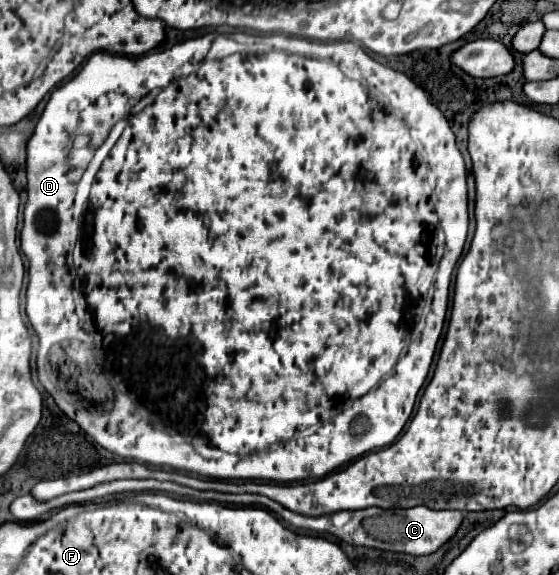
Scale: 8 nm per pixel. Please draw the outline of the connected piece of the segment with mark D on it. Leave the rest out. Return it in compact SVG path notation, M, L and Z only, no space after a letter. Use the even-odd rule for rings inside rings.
M233 27L232 33L216 32L208 53L207 49L209 49L209 35L187 39L183 43L173 45L171 49L153 51L153 53L145 53L139 57L113 55L113 53L103 53L103 51L93 53L73 79L69 79L65 85L61 85L59 89L51 93L51 99L47 101L47 107L43 115L39 117L35 133L27 143L27 179L29 179L27 195L29 197L25 203L25 225L21 229L21 251L31 263L31 287L27 285L25 311L27 311L27 319L35 335L39 337L39 353L37 353L39 381L53 395L55 403L61 407L61 411L69 419L77 421L79 427L87 435L91 435L101 447L105 447L107 451L119 457L125 457L137 463L147 463L153 467L171 467L171 469L201 475L201 455L195 449L217 447L219 451L241 455L243 461L235 465L233 471L225 471L225 469L217 471L217 473L233 473L233 475L213 475L211 479L249 479L251 477L251 479L261 479L261 481L275 481L275 483L321 479L329 475L331 471L351 463L353 459L359 459L361 455L373 449L391 445L413 413L417 393L429 375L433 355L437 349L437 341L443 329L447 301L449 301L451 275L461 257L463 243L467 238L469 218L465 161L457 149L455 135L449 127L449 121L429 101L425 91L419 89L415 81L405 73L387 68L384 64L375 61L371 56L379 53L365 49L357 41L349 41L349 39L315 41L311 37L285 35L285 33L261 33L253 29ZM83 133L89 135L89 143L81 149L75 149L73 143L77 135L83 135ZM88 204L89 233L85 233L81 241L77 241L77 249L81 249L81 253L93 253L93 257L81 257L81 261L73 265L79 277L79 285L75 293L75 281L67 277L69 269L65 261L69 247L71 247L71 233L69 233L69 225L73 221L71 209L75 208L75 211L81 215L83 211L86 211ZM430 299L433 299L433 305L431 305L431 313L427 315L427 327L421 333L419 341L409 343L411 331L417 325L425 303ZM87 337L95 339L97 343L95 347L105 349L105 369L113 371L111 385L115 391L115 399L113 399L113 409L105 413L103 411L93 413L89 409L79 409L75 403L71 403L71 399L63 395L57 381L53 381L53 367L49 363L51 347L61 341L71 341L71 339L81 341Z

